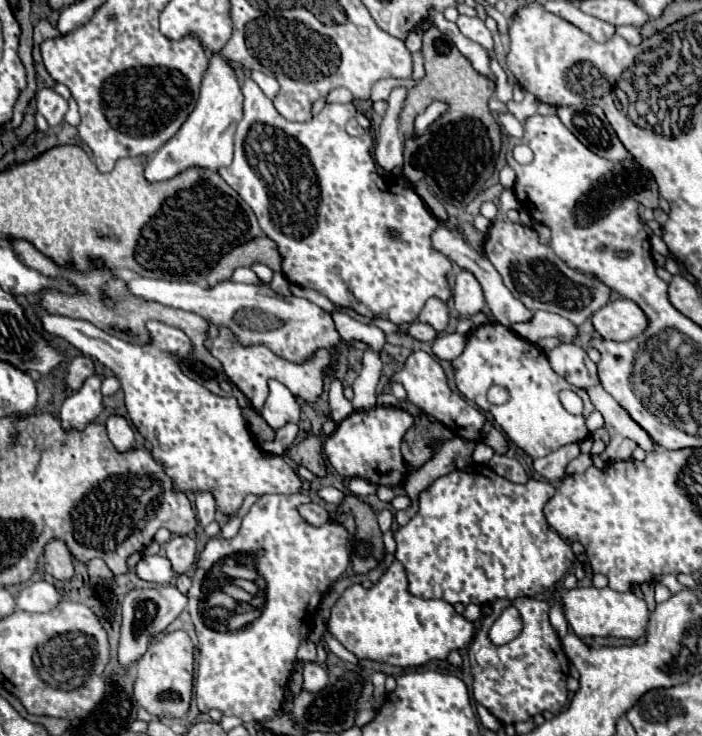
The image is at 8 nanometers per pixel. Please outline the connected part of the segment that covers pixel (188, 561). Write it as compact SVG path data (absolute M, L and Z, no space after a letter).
M173 536L165 544L165 556L175 572L175 586L183 594L187 594L187 590L191 588L191 578L187 576L187 570L195 562L195 552L197 552L195 540L189 536Z

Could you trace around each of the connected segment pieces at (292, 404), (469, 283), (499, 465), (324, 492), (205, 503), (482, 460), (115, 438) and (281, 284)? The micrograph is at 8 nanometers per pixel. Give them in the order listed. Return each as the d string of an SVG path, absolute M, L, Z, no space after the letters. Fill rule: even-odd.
M271 380L269 398L265 400L265 406L261 412L265 422L273 430L279 430L281 426L285 426L289 422L299 422L299 414L301 414L299 404L297 404L295 396L289 392L289 388L277 380Z
M461 270L457 274L455 286L453 286L453 302L455 302L455 310L463 318L469 318L471 314L481 312L485 308L483 290L471 272Z
M495 454L493 460L489 462L489 466L491 466L493 472L497 472L499 476L503 476L503 478L515 482L515 484L525 484L529 480L527 474L525 474L525 470L523 470L523 466L517 460L513 460L513 458Z
M319 488L319 492L317 492L325 502L333 502L333 504L339 504L341 500L343 500L343 492L341 490L337 490L337 488Z
M209 490L199 492L197 500L195 500L195 510L197 510L197 520L199 520L201 526L207 526L209 522L213 522L215 520L215 512L217 512L215 496Z
M477 444L475 452L473 452L473 460L479 462L479 464L487 464L487 462L491 460L493 454L495 454L495 452L493 452L489 446L485 446L485 444Z
M117 414L109 416L109 420L107 420L107 432L109 432L109 438L111 438L111 442L115 444L117 450L125 452L125 450L133 448L135 438L133 438L133 430L131 430L129 418L117 416Z
M277 272L277 274L273 276L273 280L271 280L271 288L273 288L277 294L281 294L281 296L289 296L287 286L289 286L289 282L285 280L283 272Z

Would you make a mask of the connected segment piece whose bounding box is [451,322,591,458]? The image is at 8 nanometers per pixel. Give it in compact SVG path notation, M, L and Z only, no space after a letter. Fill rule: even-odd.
M487 322L471 330L463 354L451 360L451 366L459 394L465 400L471 400L479 410L491 414L507 438L531 458L547 456L565 444L577 444L591 436L585 414L573 416L559 402L559 392L567 386L565 378L553 372L539 346L521 340L511 328L499 322ZM491 386L503 386L509 392L509 400L503 406L495 406L487 400L487 390Z

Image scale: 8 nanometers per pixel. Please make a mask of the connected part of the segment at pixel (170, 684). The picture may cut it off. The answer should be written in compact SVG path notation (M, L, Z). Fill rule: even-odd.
M175 630L157 640L153 640L137 662L137 678L135 678L135 700L149 714L163 716L185 716L191 702L193 688L193 642L187 632Z

